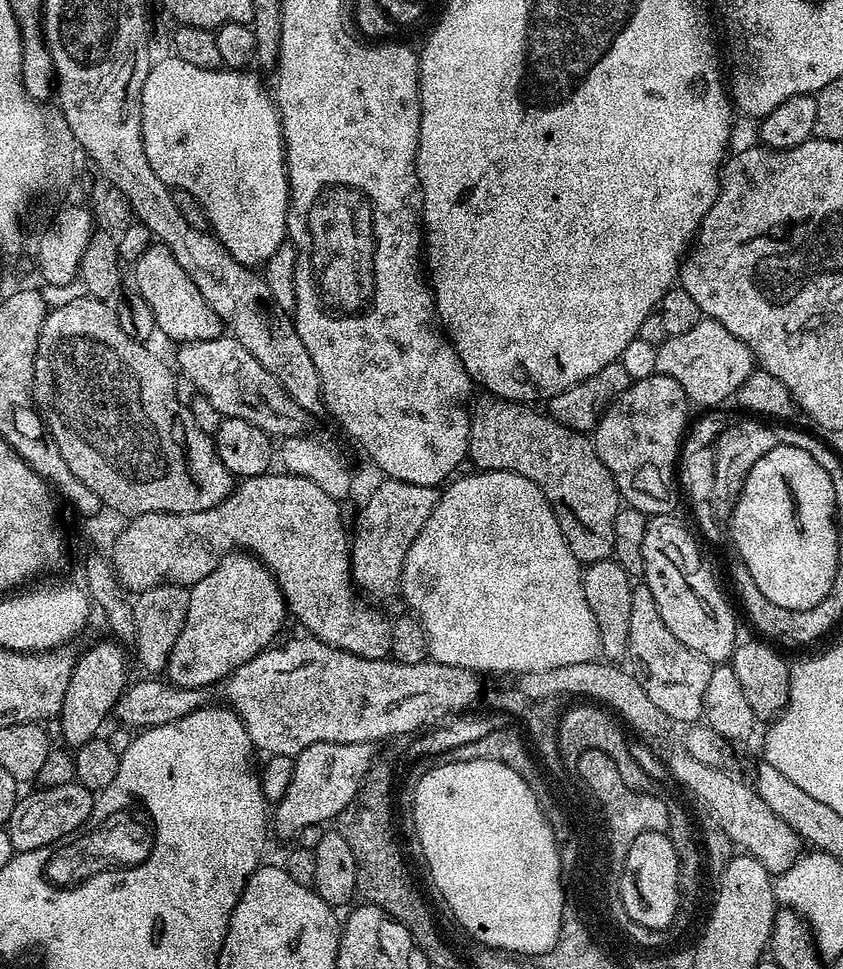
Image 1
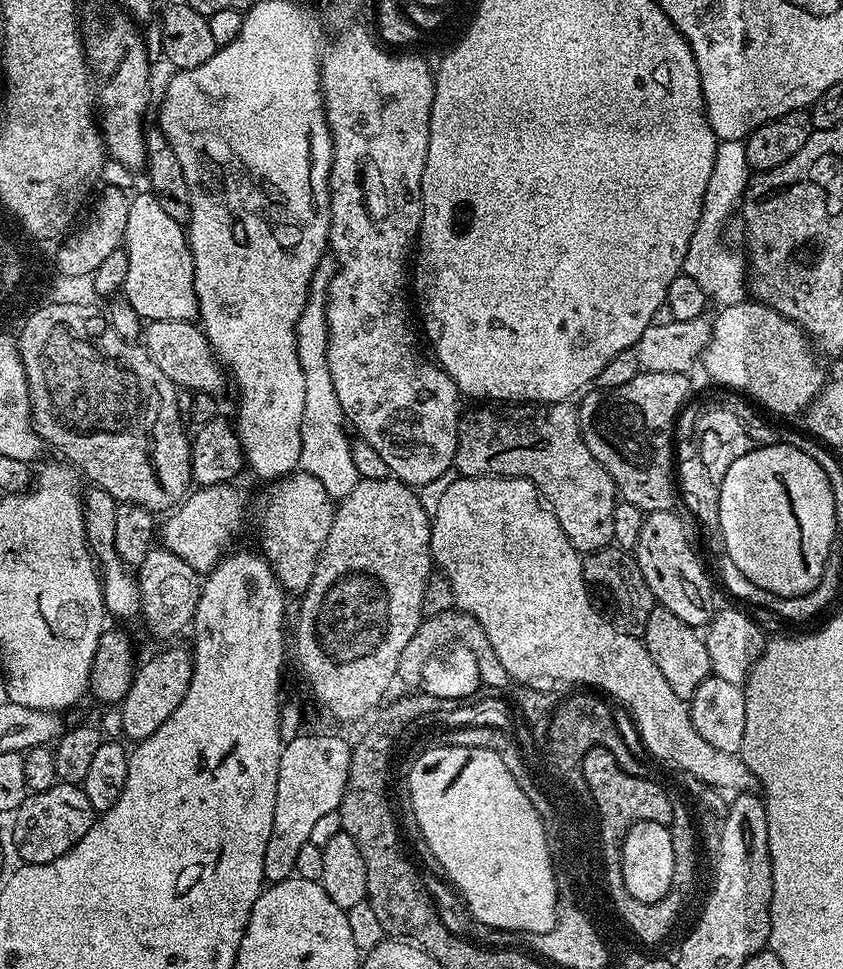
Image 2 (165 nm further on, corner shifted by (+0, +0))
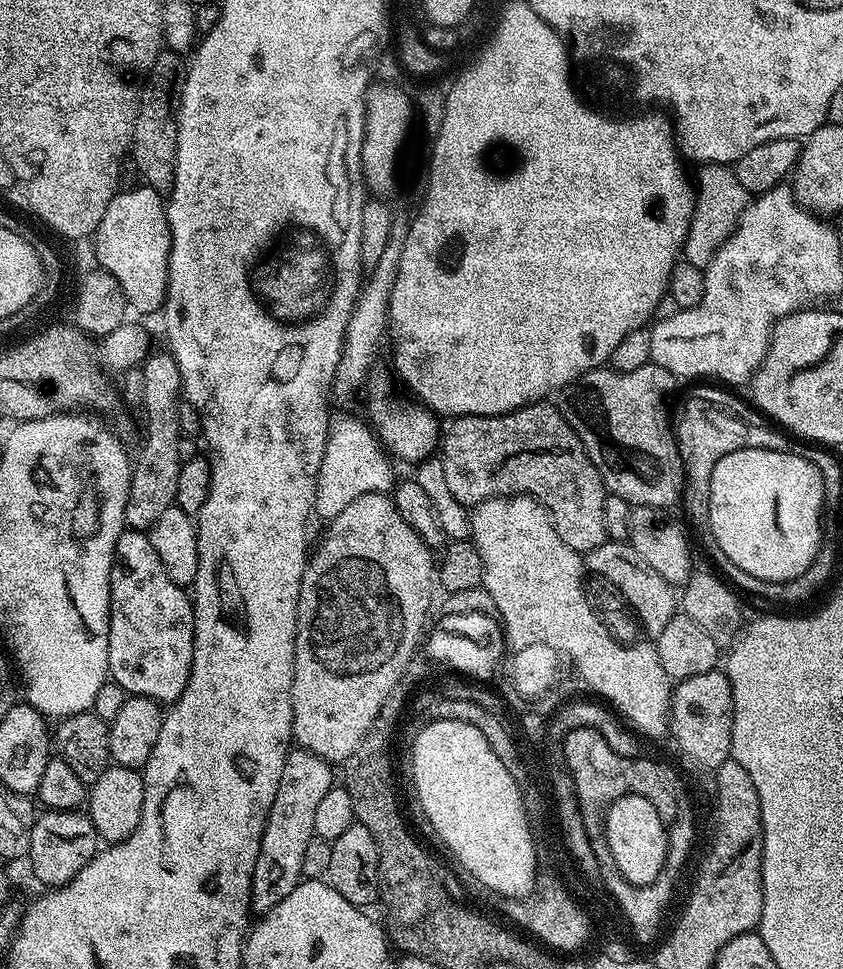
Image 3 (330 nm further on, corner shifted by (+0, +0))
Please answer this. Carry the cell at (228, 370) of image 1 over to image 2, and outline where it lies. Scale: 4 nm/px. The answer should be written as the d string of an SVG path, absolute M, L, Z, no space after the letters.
M170 319L149 321L145 325L142 340L155 365L179 389L217 395L224 386L224 380L226 384L223 365L216 359L203 329L193 321Z

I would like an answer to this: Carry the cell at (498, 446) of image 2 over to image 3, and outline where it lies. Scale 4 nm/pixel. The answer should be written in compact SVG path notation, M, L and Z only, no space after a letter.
M548 403L528 404L504 416L455 417L443 433L438 459L458 502L475 506L492 496L532 496L552 515L558 538L572 552L586 554L608 540L602 522L604 480L559 407Z

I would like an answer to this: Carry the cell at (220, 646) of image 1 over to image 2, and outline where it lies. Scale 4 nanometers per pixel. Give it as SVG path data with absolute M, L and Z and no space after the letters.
M187 647L168 648L165 652L157 654L153 660L142 663L135 669L132 684L127 694L118 704L120 709L120 728L132 739L139 742L150 738L178 710L178 702L186 698L190 690L190 678L192 677L192 654Z

